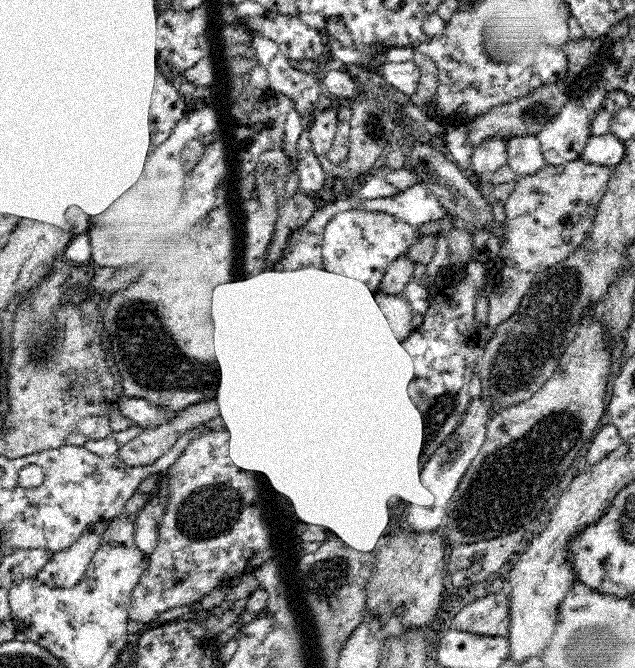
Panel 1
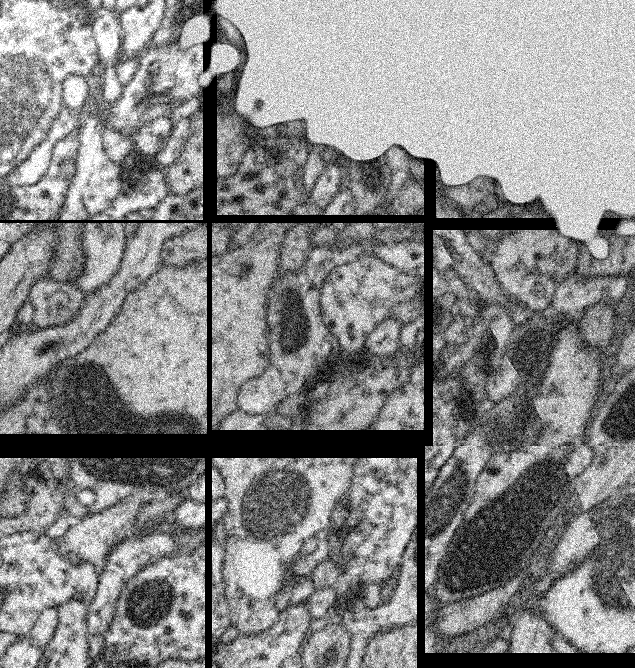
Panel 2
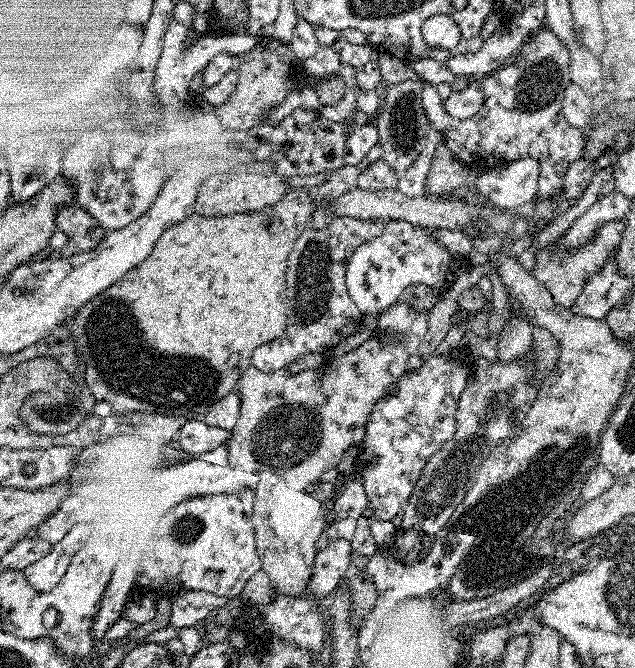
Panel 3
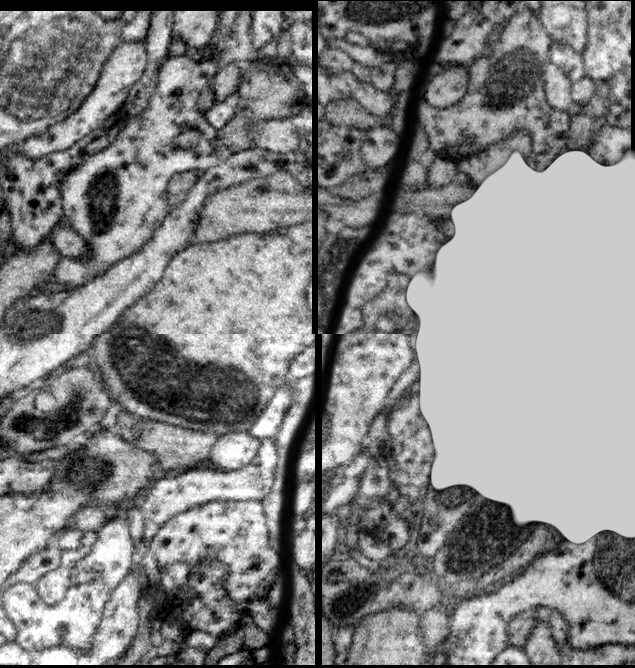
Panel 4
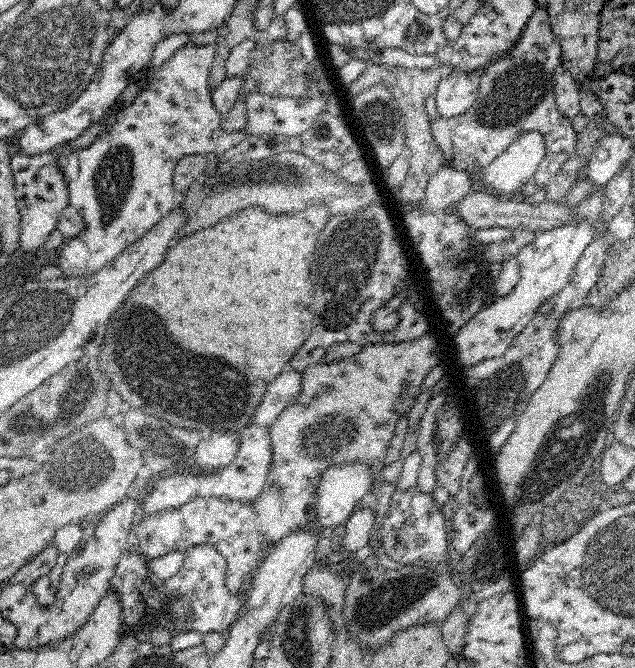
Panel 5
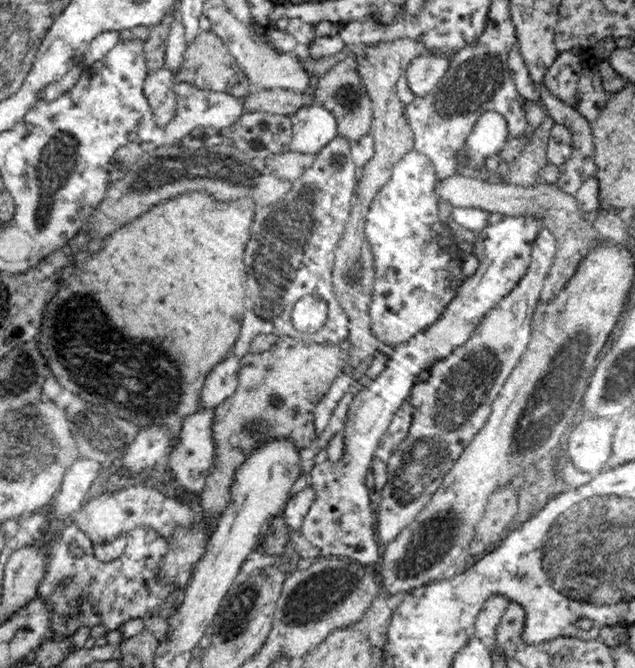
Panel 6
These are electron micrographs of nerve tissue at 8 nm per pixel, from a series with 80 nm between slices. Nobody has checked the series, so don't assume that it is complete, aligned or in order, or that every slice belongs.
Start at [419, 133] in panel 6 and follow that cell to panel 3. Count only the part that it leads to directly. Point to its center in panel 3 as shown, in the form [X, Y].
[521, 117]

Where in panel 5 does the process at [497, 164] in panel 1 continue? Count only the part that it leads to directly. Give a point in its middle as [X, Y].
[513, 170]

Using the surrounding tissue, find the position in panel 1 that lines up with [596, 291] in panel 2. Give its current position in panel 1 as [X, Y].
[618, 244]

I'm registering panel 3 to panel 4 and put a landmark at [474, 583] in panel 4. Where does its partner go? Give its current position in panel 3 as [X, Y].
[484, 606]

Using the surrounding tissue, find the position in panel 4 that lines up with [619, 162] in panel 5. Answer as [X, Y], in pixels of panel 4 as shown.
[611, 156]

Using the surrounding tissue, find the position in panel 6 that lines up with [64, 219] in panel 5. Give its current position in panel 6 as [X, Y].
[2, 210]

